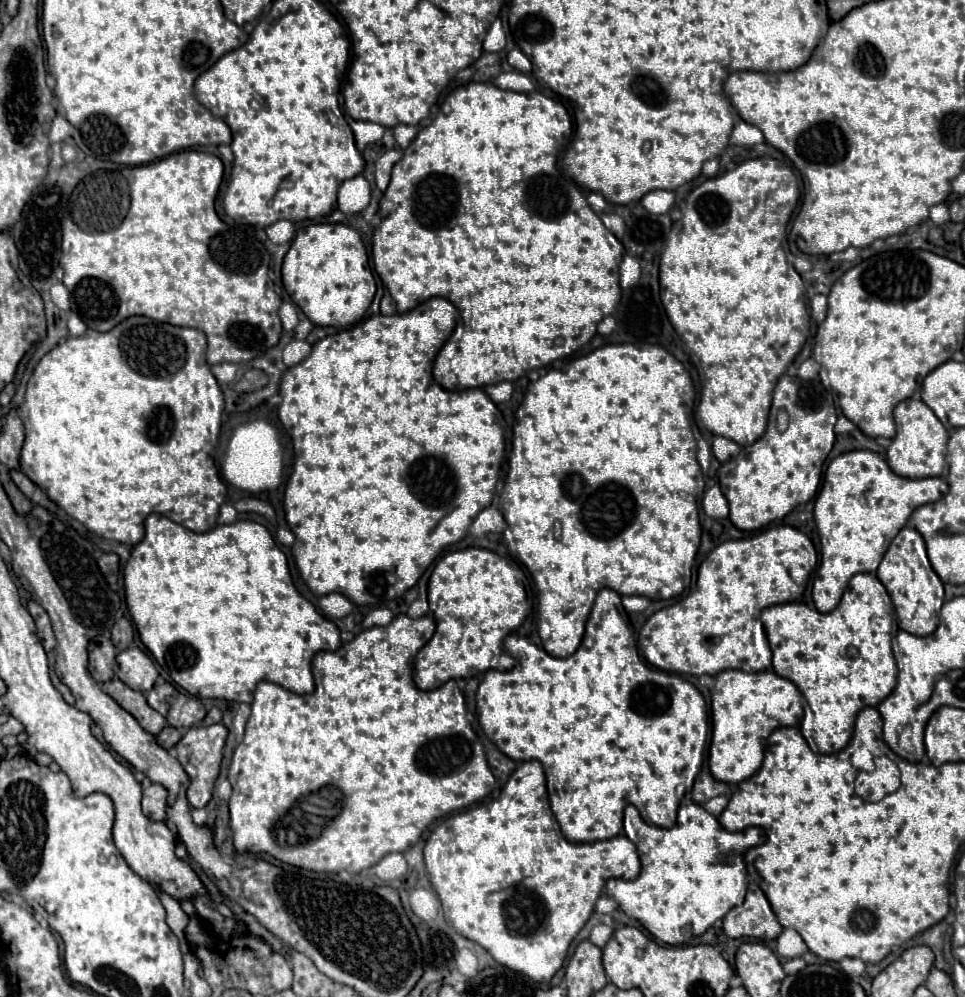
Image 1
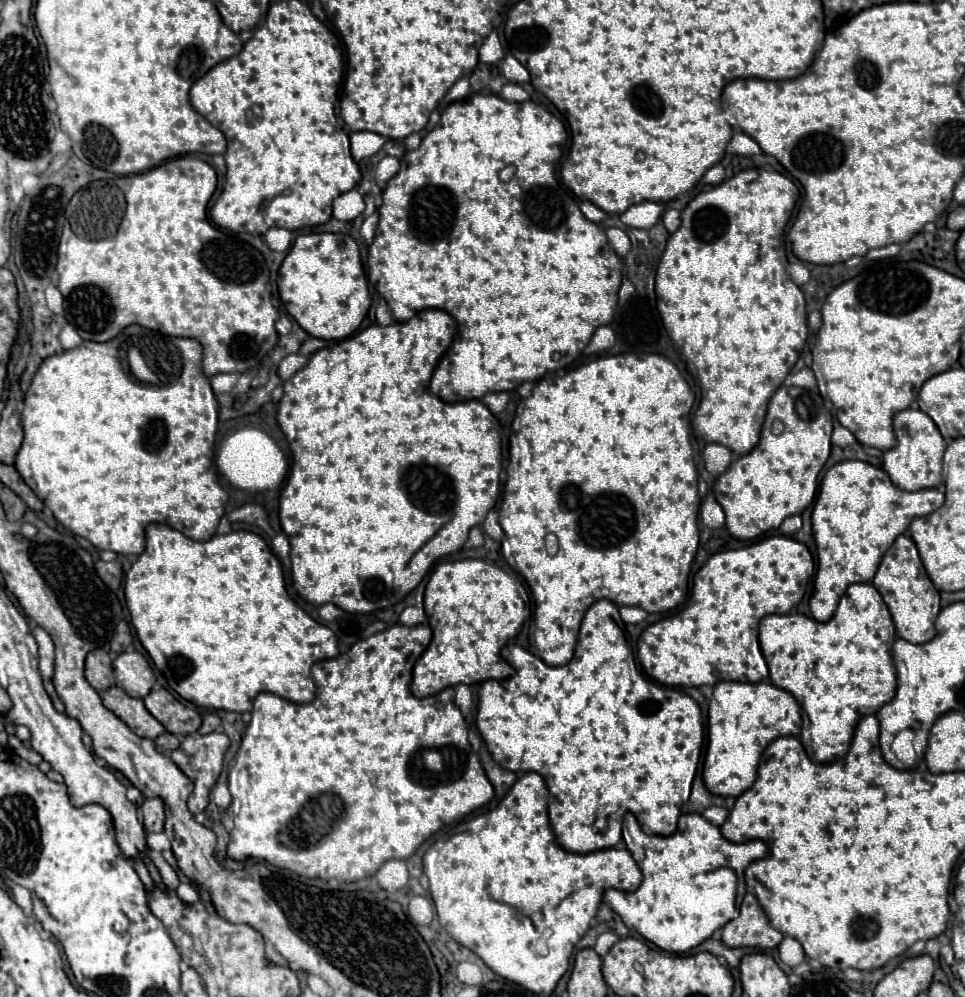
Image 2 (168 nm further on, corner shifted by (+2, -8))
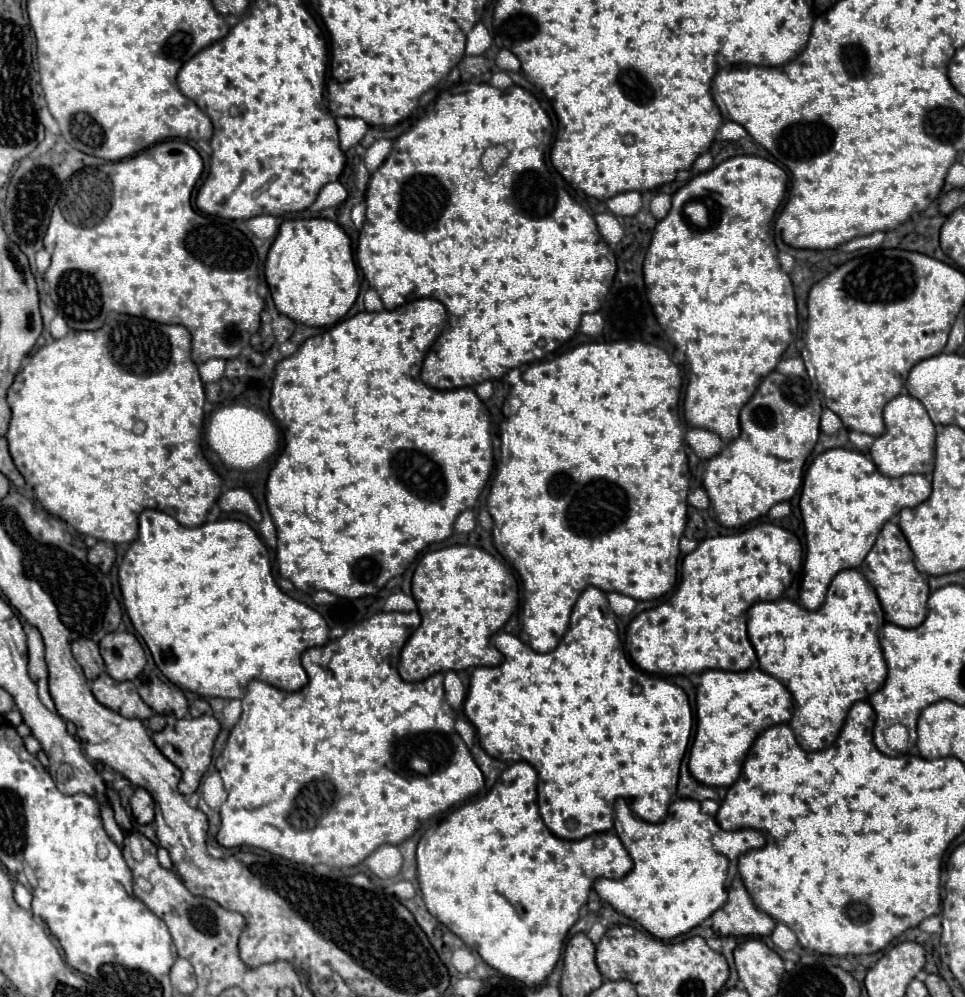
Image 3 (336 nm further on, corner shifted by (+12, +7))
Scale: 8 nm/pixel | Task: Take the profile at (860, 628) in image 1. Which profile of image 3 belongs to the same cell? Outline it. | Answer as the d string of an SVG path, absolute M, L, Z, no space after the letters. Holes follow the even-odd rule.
M854 568L842 570L834 576L824 604L814 612L787 599L756 602L748 610L748 636L756 650L760 668L782 680L782 684L790 690L796 707L789 725L798 743L807 752L832 746L850 706L858 700L868 700L868 696L884 684L888 666L878 642L878 632L884 623L884 612L874 588L868 584L864 574Z

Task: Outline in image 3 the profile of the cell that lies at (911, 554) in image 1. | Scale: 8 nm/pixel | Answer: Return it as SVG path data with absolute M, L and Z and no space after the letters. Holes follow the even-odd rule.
M894 522L884 524L876 544L872 546L868 556L864 558L860 570L878 594L880 604L882 604L884 614L886 614L886 622L902 626L902 628L916 628L924 622L926 612L928 612L926 600L930 594L928 576L924 576L916 570L914 554L912 554L898 524L894 524Z

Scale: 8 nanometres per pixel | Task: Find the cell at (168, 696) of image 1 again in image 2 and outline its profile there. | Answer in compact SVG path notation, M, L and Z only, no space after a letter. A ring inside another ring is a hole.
M152 689L144 697L144 703L146 709L166 727L166 731L174 735L196 733L202 723L202 717L194 707L180 703L166 689Z

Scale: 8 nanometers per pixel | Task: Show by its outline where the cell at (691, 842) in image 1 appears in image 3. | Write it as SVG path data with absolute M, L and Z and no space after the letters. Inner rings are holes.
M622 798L616 800L614 810L614 830L632 856L634 868L620 880L598 878L594 882L594 890L616 912L636 920L658 940L669 941L692 930L724 906L728 898L728 868L706 866L708 862L704 862L704 856L708 852L720 852L730 860L738 858L746 850L766 844L764 836L752 828L734 832L722 830L710 814L700 812L698 800L692 798L672 802L670 816L658 824L650 824L634 816Z

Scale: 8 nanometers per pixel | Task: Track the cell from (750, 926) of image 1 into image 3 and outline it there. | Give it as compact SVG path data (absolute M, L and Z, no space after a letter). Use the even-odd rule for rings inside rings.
M740 876L734 878L728 890L728 902L712 914L712 930L718 936L768 936L776 920L760 912Z

